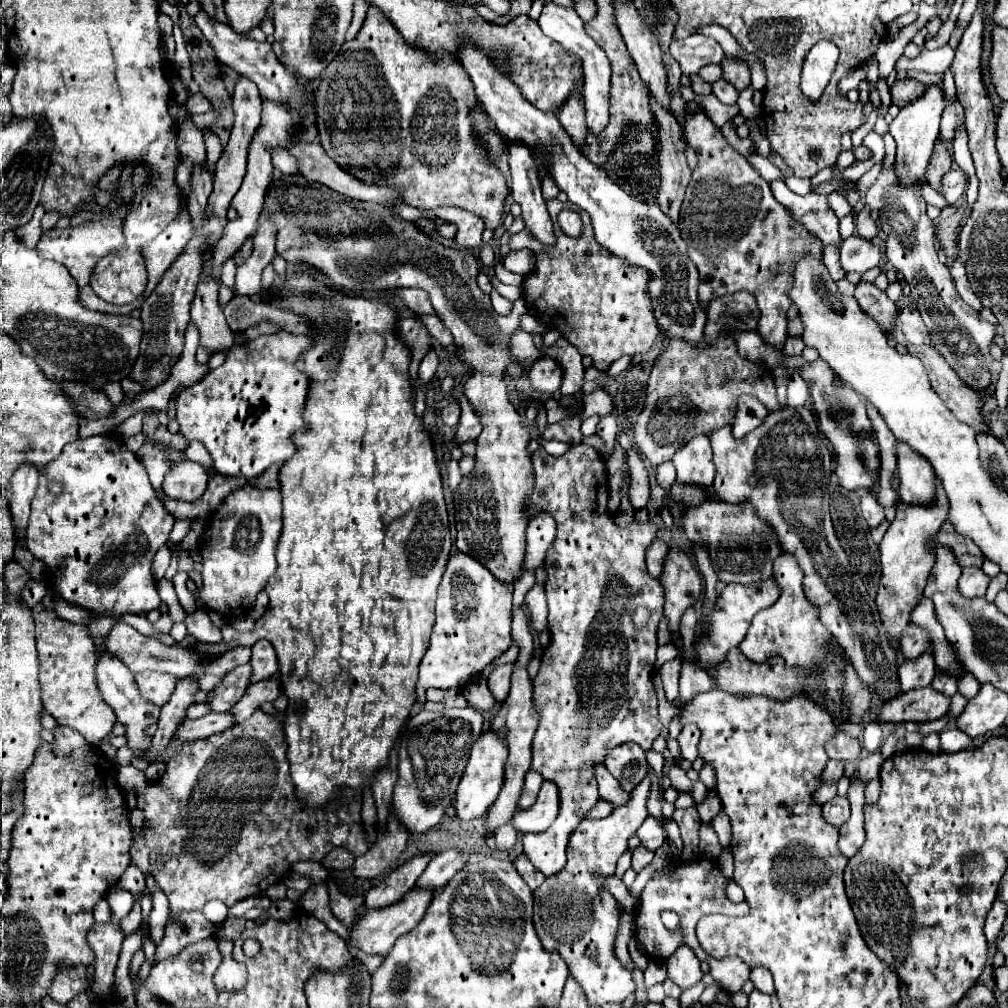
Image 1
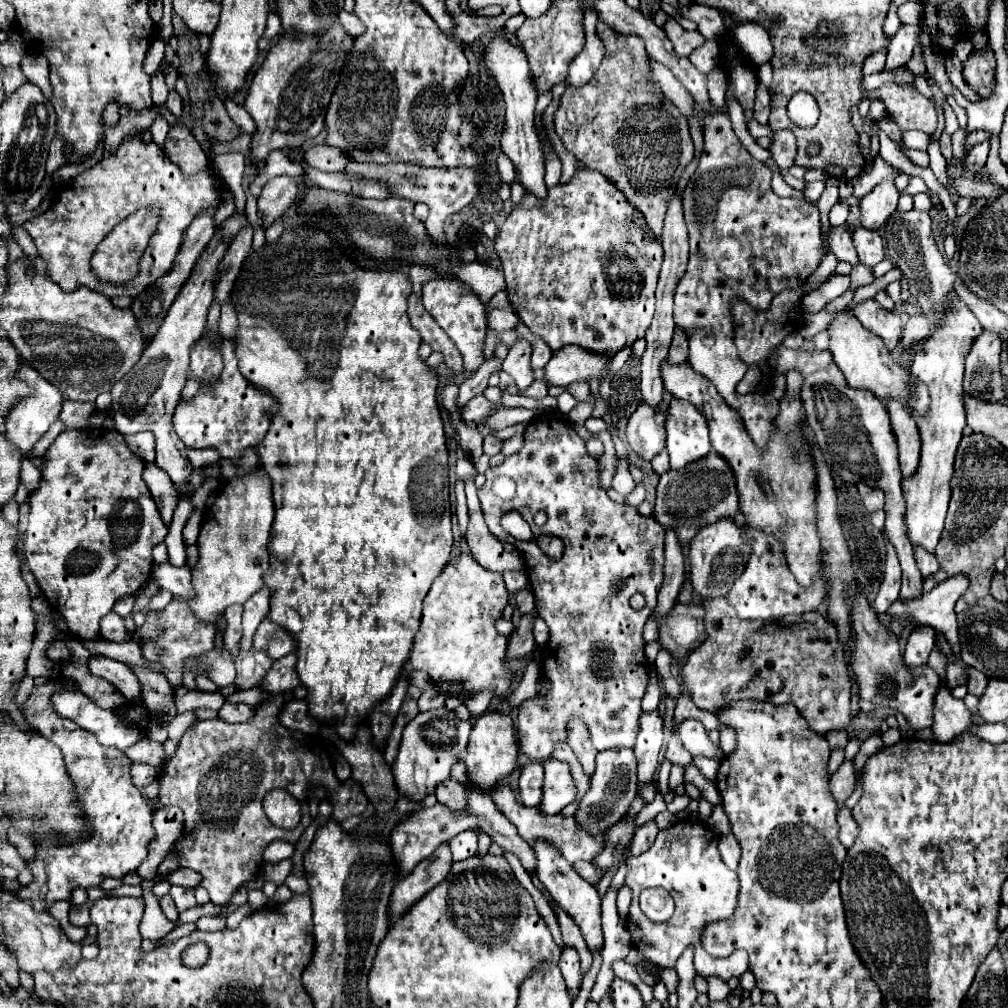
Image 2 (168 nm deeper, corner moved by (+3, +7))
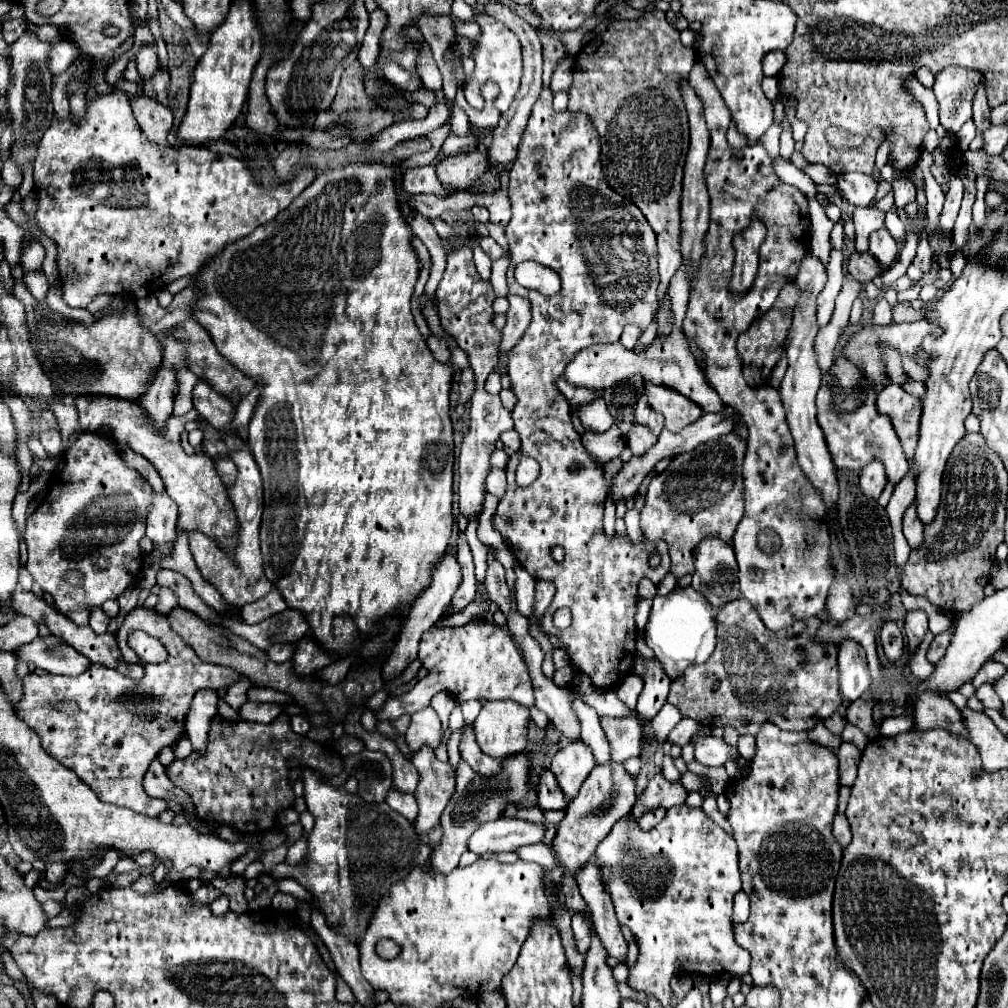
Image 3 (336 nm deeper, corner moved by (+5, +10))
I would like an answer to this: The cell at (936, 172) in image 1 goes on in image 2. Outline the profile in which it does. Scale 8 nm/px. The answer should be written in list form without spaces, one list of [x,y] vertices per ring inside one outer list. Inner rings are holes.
[[[950,176],[950,186],[960,194],[960,196],[970,196],[970,198],[998,198],[1000,190],[998,186],[990,184],[988,180],[976,178],[976,180],[964,180],[964,178],[956,178]]]

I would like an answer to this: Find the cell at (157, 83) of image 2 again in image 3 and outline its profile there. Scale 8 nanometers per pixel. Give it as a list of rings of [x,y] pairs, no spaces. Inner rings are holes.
[[[142,49],[142,51],[136,55],[136,59],[138,59],[138,73],[140,73],[140,77],[144,77],[144,79],[150,79],[150,77],[156,75],[156,71],[160,69],[154,49]]]

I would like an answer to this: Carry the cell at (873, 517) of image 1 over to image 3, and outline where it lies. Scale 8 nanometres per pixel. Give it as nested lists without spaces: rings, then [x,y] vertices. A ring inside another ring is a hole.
[[[872,461],[860,473],[860,489],[868,499],[878,499],[882,489],[886,487],[886,483],[888,483],[886,473],[884,473],[880,461]]]

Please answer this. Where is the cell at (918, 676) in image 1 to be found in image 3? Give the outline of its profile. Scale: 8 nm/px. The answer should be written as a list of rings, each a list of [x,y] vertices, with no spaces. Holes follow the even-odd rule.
[[[908,611],[904,633],[906,633],[906,641],[908,641],[906,647],[908,647],[910,655],[918,649],[918,645],[924,639],[926,631],[928,631],[928,617],[926,617],[926,613],[924,611]]]

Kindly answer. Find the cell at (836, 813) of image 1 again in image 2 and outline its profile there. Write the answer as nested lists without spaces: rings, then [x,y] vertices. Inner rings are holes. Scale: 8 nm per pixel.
[[[844,760],[842,766],[830,776],[830,792],[834,794],[836,802],[844,804],[844,800],[854,792],[856,776],[854,776],[854,762]]]

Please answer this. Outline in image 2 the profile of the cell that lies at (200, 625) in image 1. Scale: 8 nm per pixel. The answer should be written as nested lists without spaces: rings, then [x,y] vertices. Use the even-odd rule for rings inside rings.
[[[170,562],[154,564],[152,580],[160,590],[170,590],[172,594],[180,594],[184,600],[194,598],[194,588],[190,584],[190,568],[188,566],[172,566]]]

